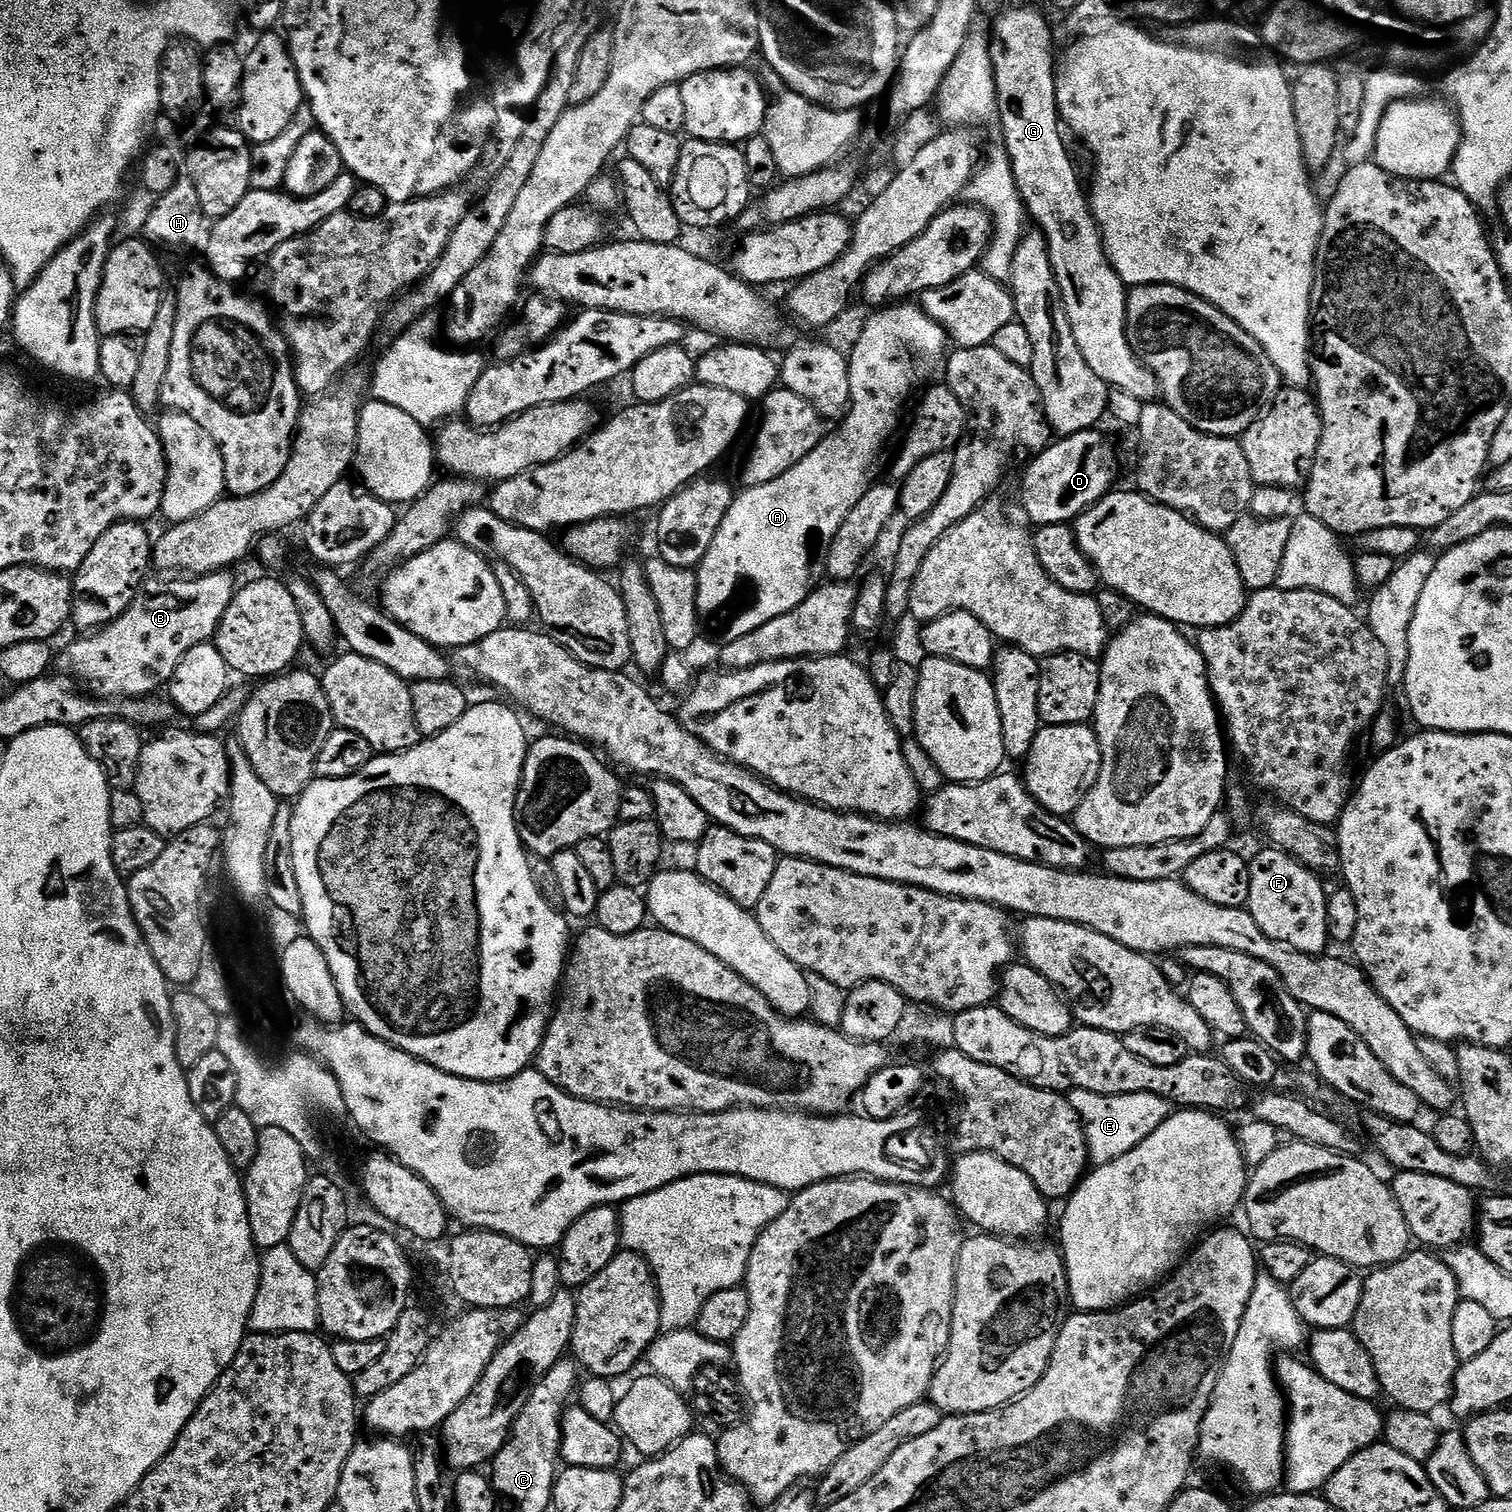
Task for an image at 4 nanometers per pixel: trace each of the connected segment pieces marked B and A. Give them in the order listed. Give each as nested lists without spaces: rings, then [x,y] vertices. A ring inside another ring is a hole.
[[[231,571],[206,572],[202,576],[189,575],[187,578],[172,578],[169,584],[161,588],[141,591],[132,605],[114,622],[107,624],[98,632],[81,635],[64,653],[59,653],[58,668],[63,675],[73,680],[100,698],[148,698],[160,687],[171,681],[178,664],[186,654],[199,644],[209,643],[215,637],[218,626],[226,614],[226,606],[234,598],[238,580]]]
[[[901,302],[891,306],[885,306],[871,313],[872,317],[864,324],[864,329],[860,332],[860,337],[856,340],[852,352],[848,356],[848,369],[850,370],[850,404],[848,405],[848,414],[843,420],[835,425],[836,432],[829,431],[821,440],[819,446],[812,452],[806,454],[806,458],[802,458],[802,462],[798,462],[798,466],[794,466],[790,470],[786,470],[786,474],[782,474],[778,478],[774,478],[774,482],[766,482],[766,486],[754,486],[753,488],[744,488],[743,491],[733,499],[730,510],[726,510],[726,518],[722,518],[722,526],[718,526],[718,534],[714,534],[714,542],[710,545],[710,550],[706,550],[706,558],[702,558],[699,569],[696,572],[696,581],[698,582],[698,610],[701,617],[716,616],[728,604],[728,599],[736,592],[740,580],[749,580],[752,588],[756,591],[756,604],[752,604],[745,610],[741,616],[736,616],[732,620],[732,625],[724,632],[723,639],[725,641],[737,640],[746,634],[750,634],[750,630],[758,630],[758,626],[766,626],[766,622],[770,622],[774,618],[778,618],[782,614],[786,614],[790,610],[794,610],[802,601],[804,601],[809,592],[813,591],[814,583],[812,580],[819,581],[825,575],[824,563],[828,557],[830,546],[834,542],[834,534],[838,534],[838,526],[842,526],[842,522],[846,522],[846,514],[850,514],[850,510],[854,510],[854,505],[862,498],[862,494],[866,494],[866,490],[872,487],[876,472],[876,467],[880,464],[880,459],[884,456],[884,451],[888,448],[888,443],[892,440],[892,435],[896,432],[896,427],[900,424],[900,411],[904,408],[904,403],[908,400],[908,395],[912,392],[912,387],[916,384],[916,375],[923,368],[928,368],[931,364],[939,365],[945,359],[946,353],[950,348],[948,335],[938,326],[938,322],[934,322],[926,315],[924,309],[912,302]]]

